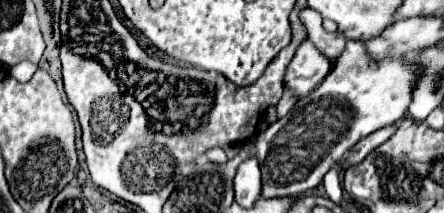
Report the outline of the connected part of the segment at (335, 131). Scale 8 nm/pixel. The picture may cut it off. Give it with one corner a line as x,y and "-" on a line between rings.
347,41
343,55
335,61
335,67
325,77
325,81
313,93
299,99
285,117
259,133
255,147
263,175
263,197
293,197
315,189
323,181
323,175
349,149
353,149
357,141
381,127
403,119
407,115
409,101
413,101
413,77
417,77
417,73
413,73
413,65
409,65
409,59
411,55
385,57
385,61
369,61
369,53
365,53
365,45
361,41

